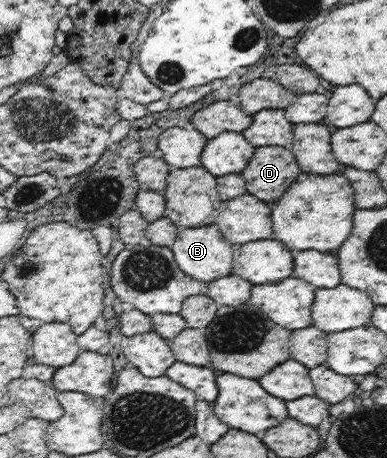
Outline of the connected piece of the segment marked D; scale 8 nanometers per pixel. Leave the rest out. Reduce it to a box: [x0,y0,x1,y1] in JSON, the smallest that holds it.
[243,147,301,202]

